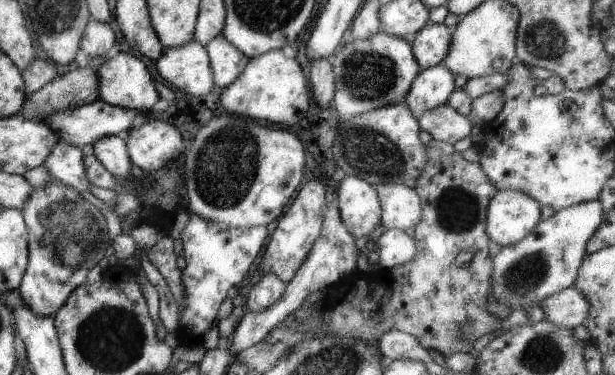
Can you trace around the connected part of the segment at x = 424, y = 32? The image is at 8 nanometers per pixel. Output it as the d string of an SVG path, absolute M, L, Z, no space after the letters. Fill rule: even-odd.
M444 23L425 24L409 38L414 60L420 70L440 64L446 57L452 41L452 28Z

